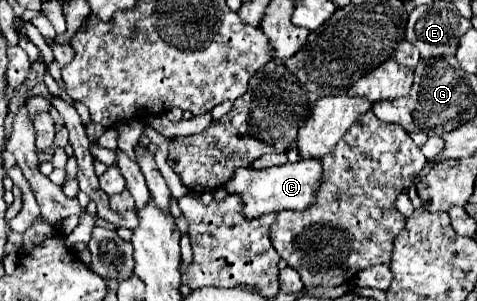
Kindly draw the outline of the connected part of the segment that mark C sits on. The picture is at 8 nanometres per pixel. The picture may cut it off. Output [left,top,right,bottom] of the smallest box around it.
[222,158,322,218]

